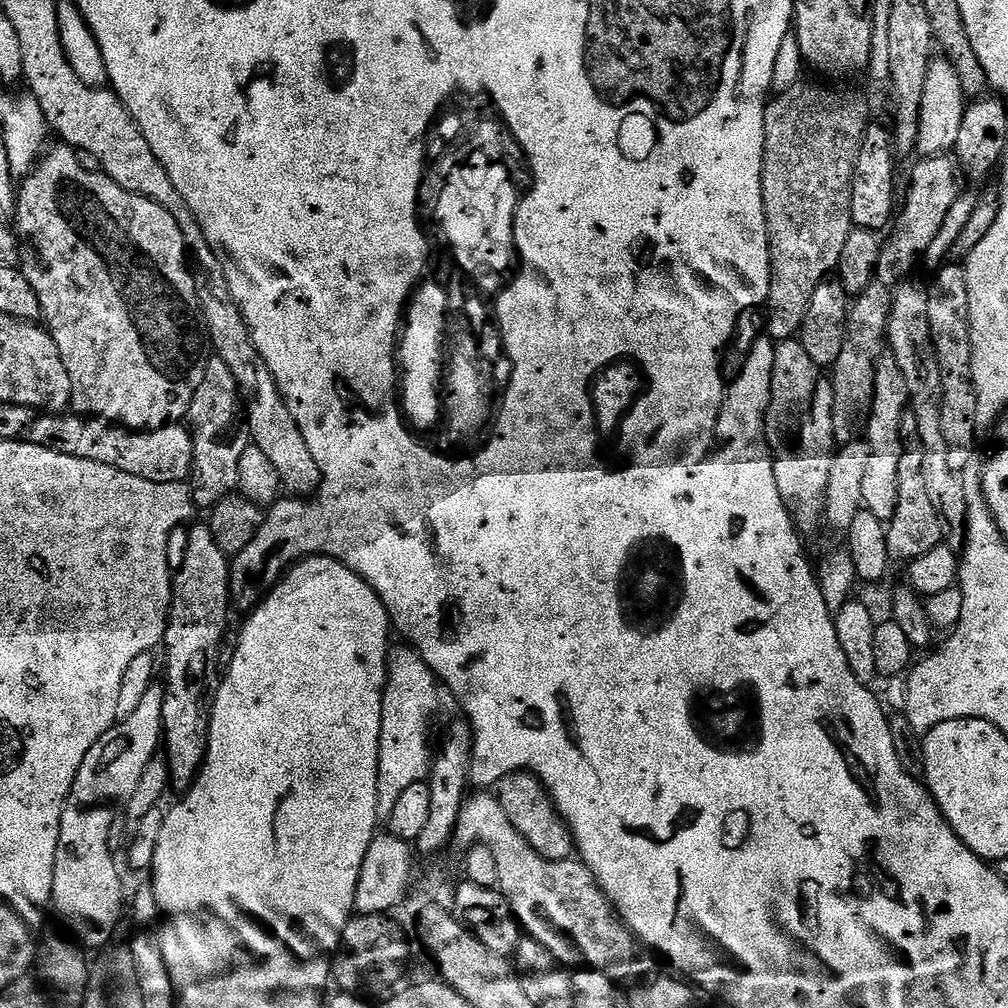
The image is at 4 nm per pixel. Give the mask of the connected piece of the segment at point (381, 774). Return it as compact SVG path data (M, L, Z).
M407 643L388 649L388 681L382 698L382 734L378 742L378 810L377 817L386 822L394 811L398 798L406 789L427 781L430 765L434 759L433 749L428 749L428 719L436 712L441 689L432 668L426 666L424 657Z

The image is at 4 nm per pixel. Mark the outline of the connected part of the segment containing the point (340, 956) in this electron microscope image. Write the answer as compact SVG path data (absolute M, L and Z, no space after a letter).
M388 914L353 915L340 936L340 946L332 958L333 985L337 984L340 992L368 994L379 988L388 988L400 980L404 972L404 963L408 960L408 940L396 920Z

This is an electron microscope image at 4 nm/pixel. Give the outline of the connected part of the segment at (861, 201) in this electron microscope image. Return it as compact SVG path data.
M876 122L869 123L868 129L864 131L864 137L860 140L860 149L856 155L854 174L852 175L850 214L855 227L865 228L880 234L893 221L896 204L896 201L894 202L894 190L896 188L895 158L897 159L894 155L894 145L890 139L889 129L883 128Z

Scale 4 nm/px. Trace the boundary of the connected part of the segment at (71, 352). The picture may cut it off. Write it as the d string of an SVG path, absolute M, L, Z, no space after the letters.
M63 142L57 145L57 148L49 147L37 160L31 172L23 177L14 201L14 231L18 237L18 267L30 282L30 286L34 286L34 294L38 294L43 327L52 335L52 341L58 346L58 354L62 354L62 362L70 378L71 407L79 415L99 416L102 420L133 430L161 428L164 424L183 421L190 410L194 390L198 390L198 382L202 382L202 370L208 361L210 348L202 327L196 277L184 247L182 230L178 230L178 222L174 222L174 214L170 214L170 210L162 210L158 202L118 186L118 182L104 175L103 171L86 170L78 164L77 149L69 148Z

